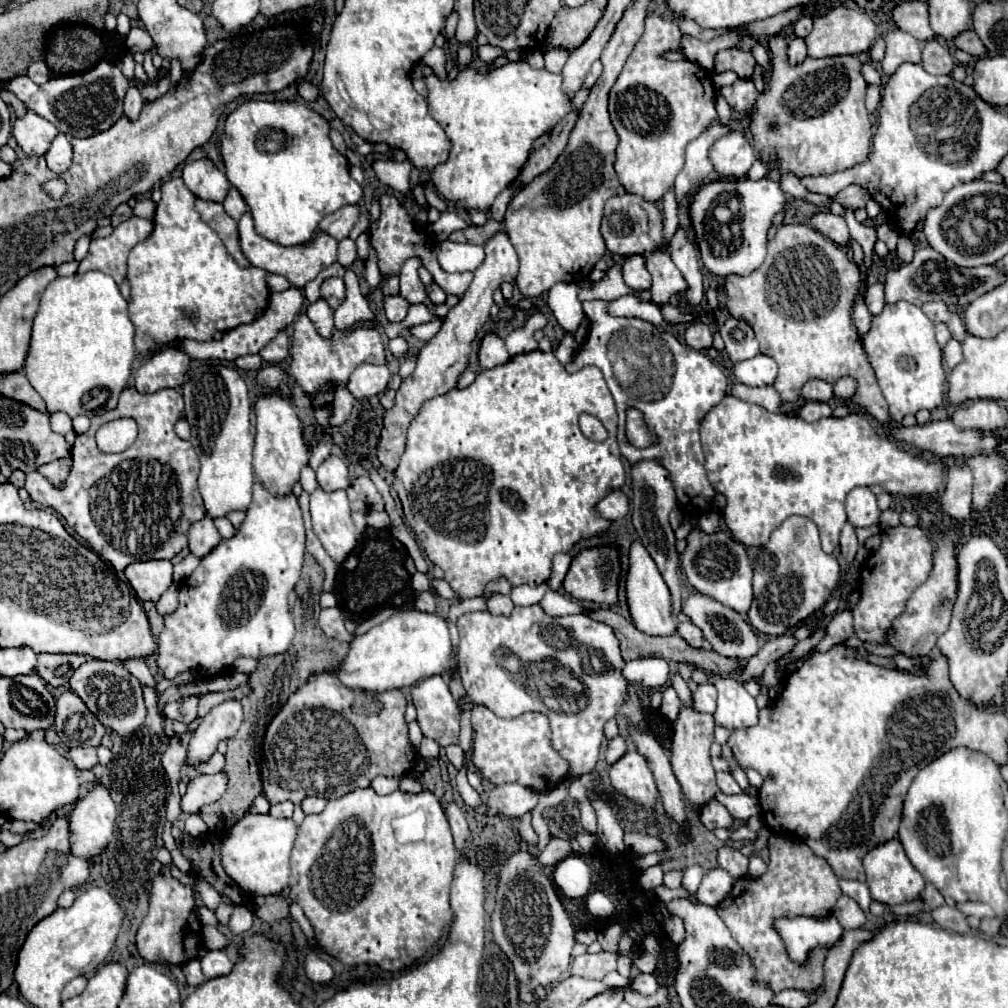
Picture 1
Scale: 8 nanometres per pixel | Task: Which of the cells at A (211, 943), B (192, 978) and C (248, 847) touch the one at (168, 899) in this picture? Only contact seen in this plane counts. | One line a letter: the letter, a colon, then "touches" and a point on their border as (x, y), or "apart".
A: touches (202, 935)
B: touches (187, 960)
C: apart

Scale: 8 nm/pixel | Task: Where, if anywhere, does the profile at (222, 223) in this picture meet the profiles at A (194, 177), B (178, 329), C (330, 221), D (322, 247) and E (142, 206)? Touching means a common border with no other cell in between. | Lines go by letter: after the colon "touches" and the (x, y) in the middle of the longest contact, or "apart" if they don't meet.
A: touches (208, 199)
B: touches (217, 235)
C: apart
D: touches (240, 243)
E: apart

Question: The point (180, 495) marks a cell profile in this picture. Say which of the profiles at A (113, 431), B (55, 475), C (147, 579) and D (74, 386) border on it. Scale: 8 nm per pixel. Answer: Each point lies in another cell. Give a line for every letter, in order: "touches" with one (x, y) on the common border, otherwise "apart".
A: touches (110, 421)
B: touches (50, 481)
C: touches (144, 560)
D: touches (114, 407)

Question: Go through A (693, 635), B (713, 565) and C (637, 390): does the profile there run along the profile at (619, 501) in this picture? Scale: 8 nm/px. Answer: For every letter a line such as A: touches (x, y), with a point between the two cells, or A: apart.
A: apart
B: apart
C: apart

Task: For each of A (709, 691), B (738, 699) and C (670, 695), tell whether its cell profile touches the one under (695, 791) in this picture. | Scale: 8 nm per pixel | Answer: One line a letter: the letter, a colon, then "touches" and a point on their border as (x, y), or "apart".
A: touches (699, 710)
B: touches (713, 718)
C: touches (677, 714)

